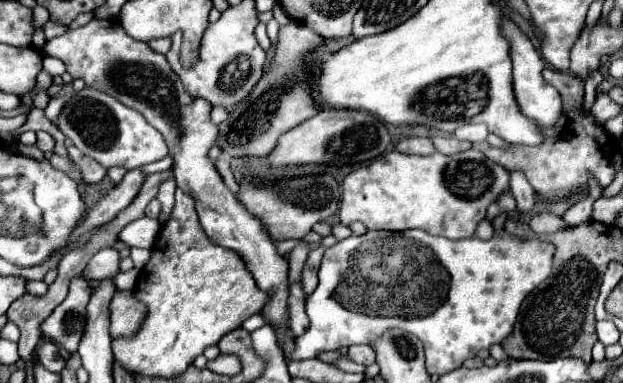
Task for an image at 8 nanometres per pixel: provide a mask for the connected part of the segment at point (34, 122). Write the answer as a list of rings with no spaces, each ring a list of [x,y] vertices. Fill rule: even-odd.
[[[33,108],[28,114],[23,129],[34,132],[40,130],[46,131],[55,139],[56,145],[54,153],[63,157],[68,157],[67,149],[64,144],[65,137],[63,133],[61,133],[55,124],[45,117],[44,110]]]

